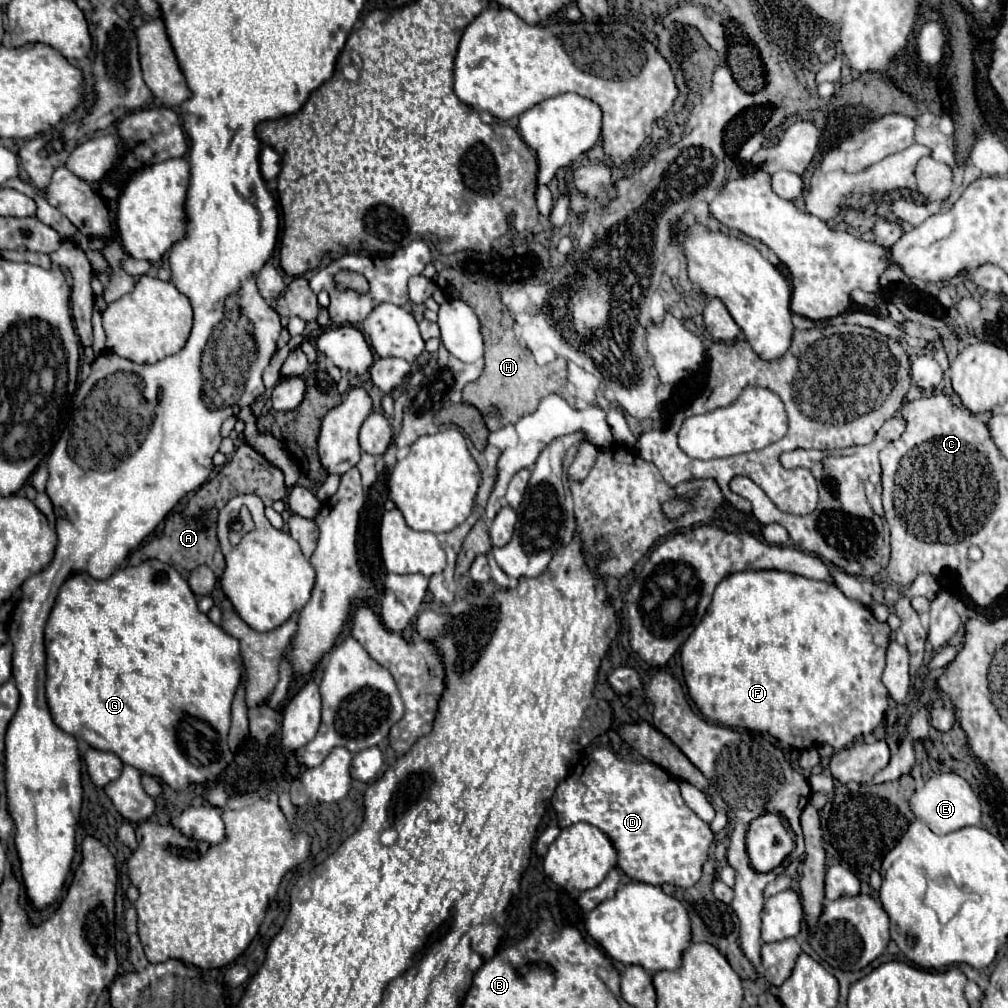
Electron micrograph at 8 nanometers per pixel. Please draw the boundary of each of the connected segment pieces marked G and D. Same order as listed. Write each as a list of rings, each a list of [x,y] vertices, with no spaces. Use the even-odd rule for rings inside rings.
[[[145,560],[139,566],[119,568],[105,580],[95,580],[85,572],[75,572],[63,582],[51,612],[53,618],[49,614],[44,629],[47,636],[47,702],[53,720],[61,730],[75,736],[77,740],[85,740],[95,750],[117,754],[123,760],[123,764],[129,764],[145,774],[159,778],[173,790],[185,790],[189,784],[199,784],[209,778],[215,778],[227,768],[227,764],[233,760],[233,754],[227,746],[227,732],[231,724],[231,702],[241,682],[239,642],[233,636],[225,634],[219,626],[215,626],[203,612],[199,612],[187,580],[183,580],[177,574],[177,570],[173,570],[173,566],[161,560]]]
[[[595,748],[585,758],[581,758],[567,778],[557,786],[551,806],[557,814],[559,828],[567,828],[575,822],[587,822],[609,836],[617,850],[617,866],[637,882],[661,886],[673,884],[679,888],[691,888],[701,878],[701,868],[707,862],[715,834],[709,824],[705,824],[681,798],[677,782],[657,764],[630,761],[621,758],[613,750]]]

